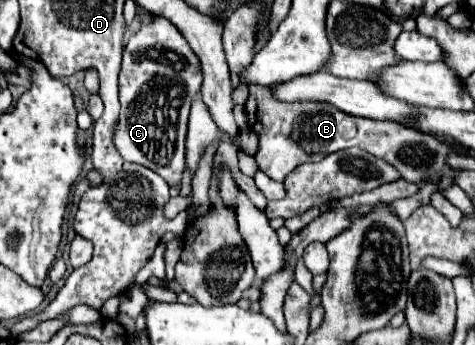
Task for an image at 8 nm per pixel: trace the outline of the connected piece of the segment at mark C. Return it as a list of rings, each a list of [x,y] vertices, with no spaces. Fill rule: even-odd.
[[[154,19],[144,23],[142,29],[130,37],[128,45],[124,47],[122,71],[120,71],[120,121],[116,127],[114,143],[120,155],[126,161],[142,163],[150,167],[160,177],[166,179],[172,187],[182,187],[182,171],[184,171],[184,141],[186,141],[186,125],[190,113],[190,97],[198,95],[202,87],[202,65],[198,55],[186,43],[186,37],[178,31],[174,23],[168,19]]]

